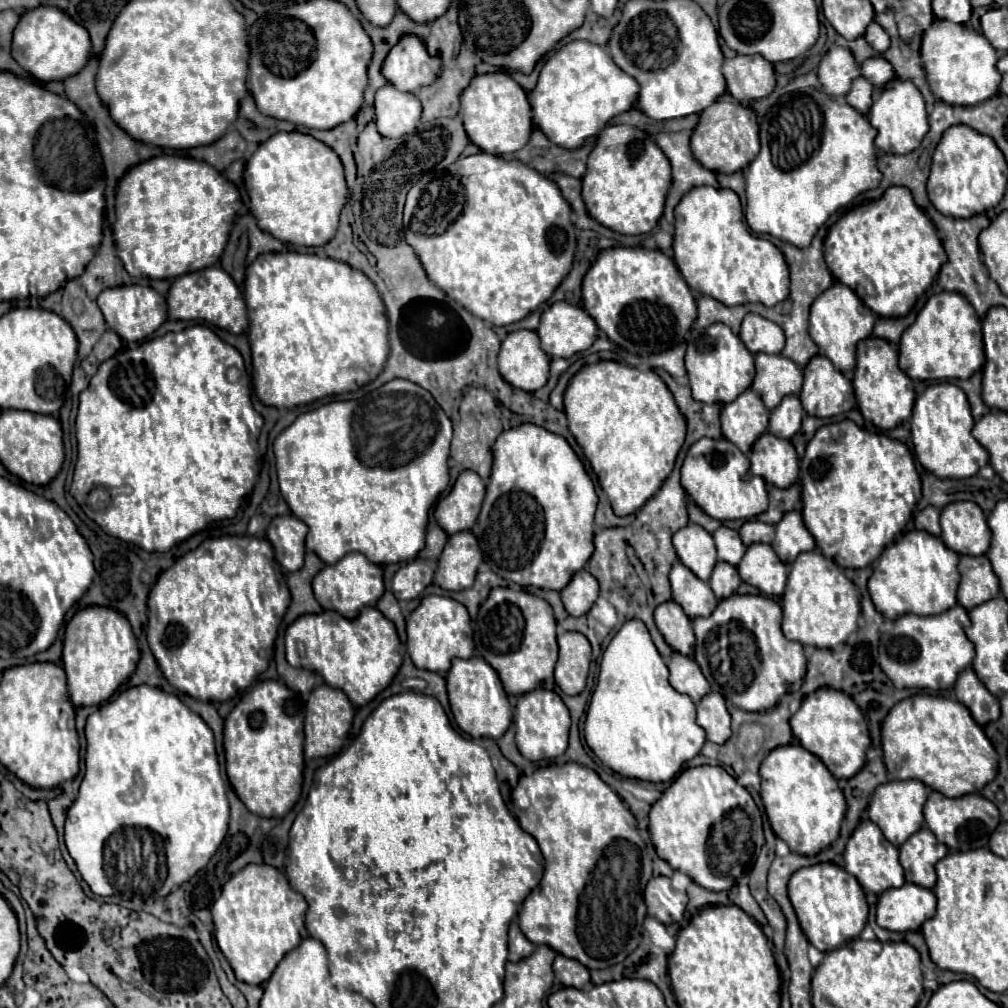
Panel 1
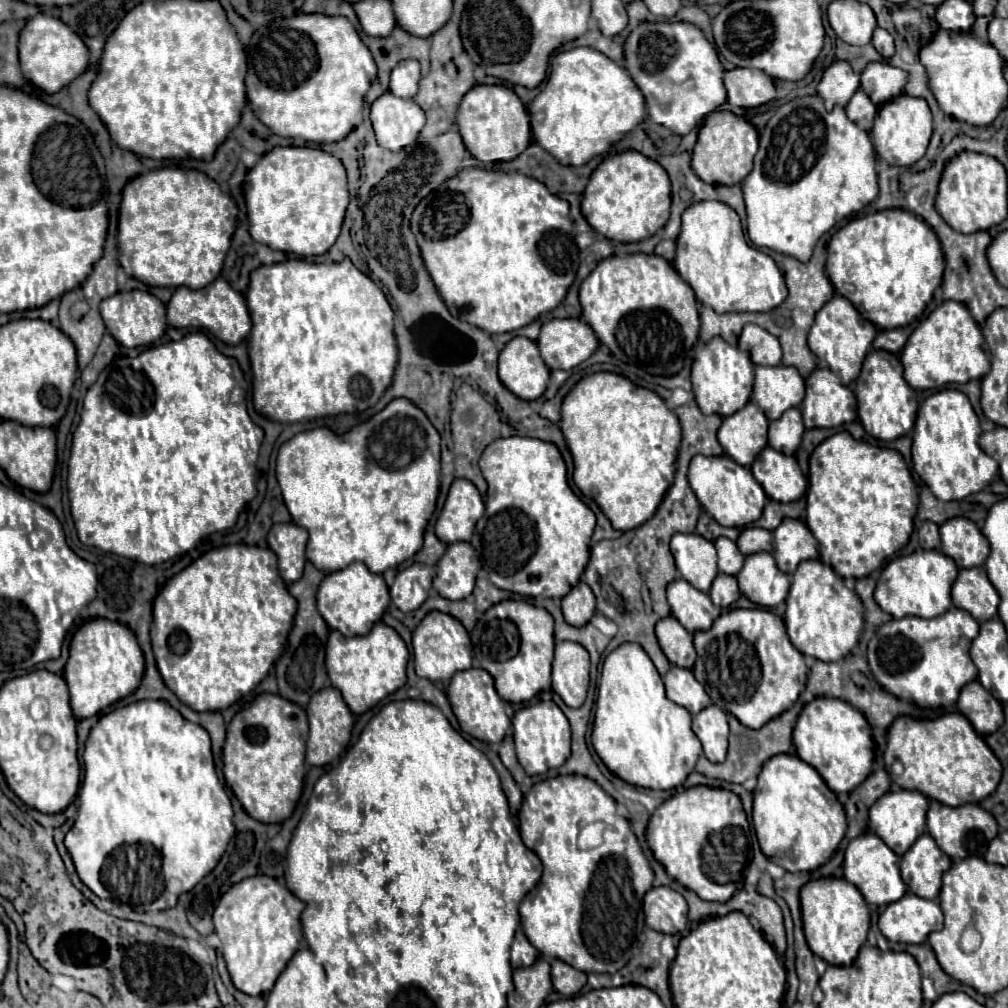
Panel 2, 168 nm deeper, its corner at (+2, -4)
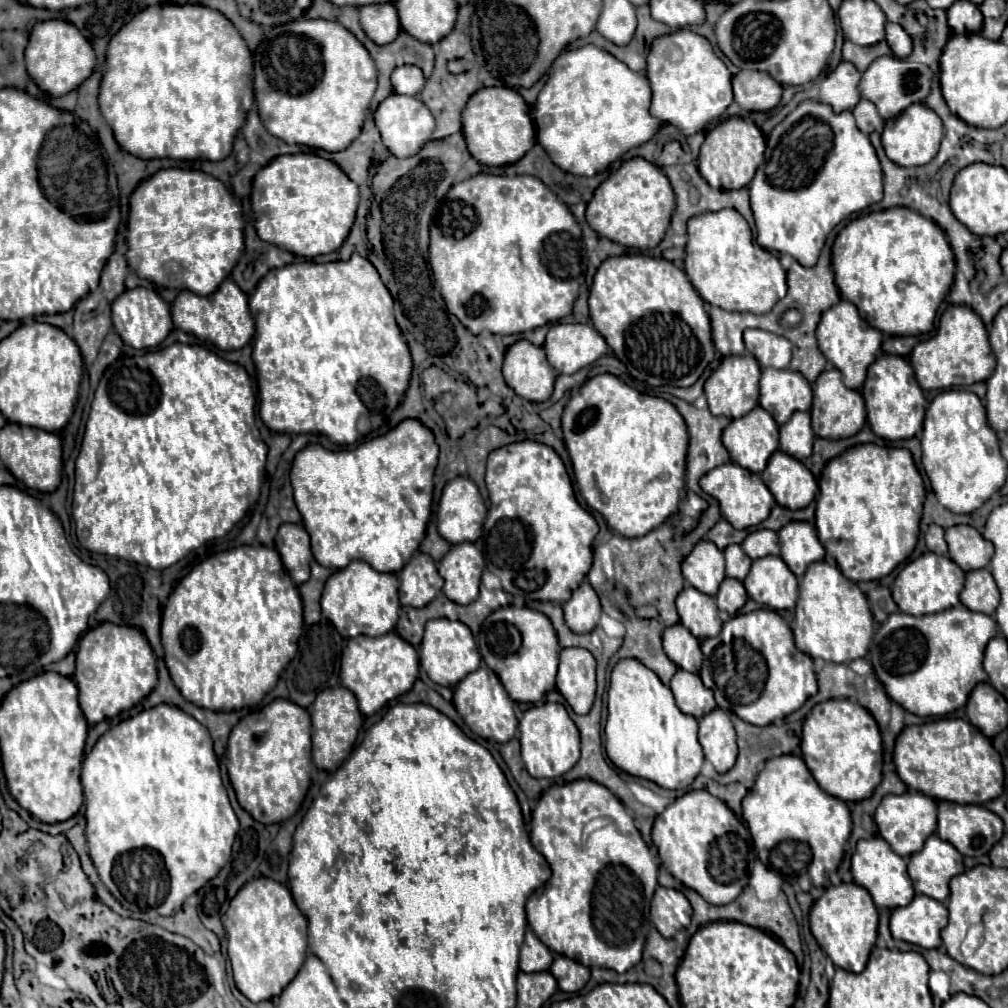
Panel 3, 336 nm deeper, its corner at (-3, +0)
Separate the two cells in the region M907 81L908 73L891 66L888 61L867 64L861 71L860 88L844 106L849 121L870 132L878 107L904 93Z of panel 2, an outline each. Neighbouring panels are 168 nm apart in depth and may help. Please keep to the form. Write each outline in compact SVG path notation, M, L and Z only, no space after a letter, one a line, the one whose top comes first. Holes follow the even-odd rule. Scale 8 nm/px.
M888 61L870 62L860 75L860 87L878 107L904 93L907 81L908 73Z
M861 87L844 107L849 121L855 122L857 126L868 132L872 130L878 106L870 101L869 95Z

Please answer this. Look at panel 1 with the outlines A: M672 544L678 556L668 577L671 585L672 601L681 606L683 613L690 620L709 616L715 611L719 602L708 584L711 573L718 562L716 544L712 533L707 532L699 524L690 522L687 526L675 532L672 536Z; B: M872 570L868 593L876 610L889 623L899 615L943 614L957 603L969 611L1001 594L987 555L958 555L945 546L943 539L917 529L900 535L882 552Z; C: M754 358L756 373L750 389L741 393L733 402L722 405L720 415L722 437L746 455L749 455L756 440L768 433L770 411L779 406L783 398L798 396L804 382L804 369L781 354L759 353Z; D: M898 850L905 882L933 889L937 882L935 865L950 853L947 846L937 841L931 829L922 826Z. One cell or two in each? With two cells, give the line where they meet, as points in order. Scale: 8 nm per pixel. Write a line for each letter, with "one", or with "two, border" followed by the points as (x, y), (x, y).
A: two, border (677, 560), (692, 573), (707, 583)
B: two, border (960, 555), (957, 565), (959, 580), (956, 600), (958, 602)
C: two, border (749, 389), (760, 398), (769, 411)
D: one

